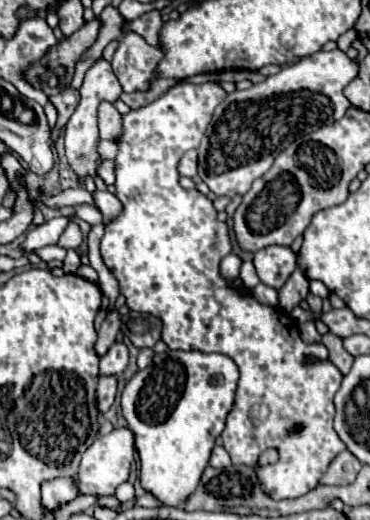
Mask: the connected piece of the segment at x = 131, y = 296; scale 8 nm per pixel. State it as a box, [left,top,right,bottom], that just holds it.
[100,82,346,500]

